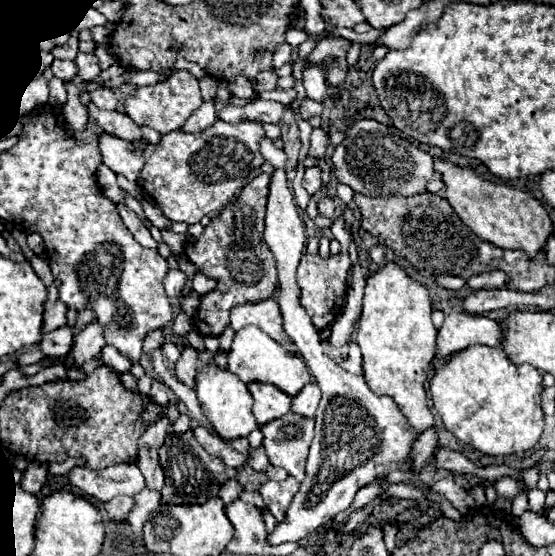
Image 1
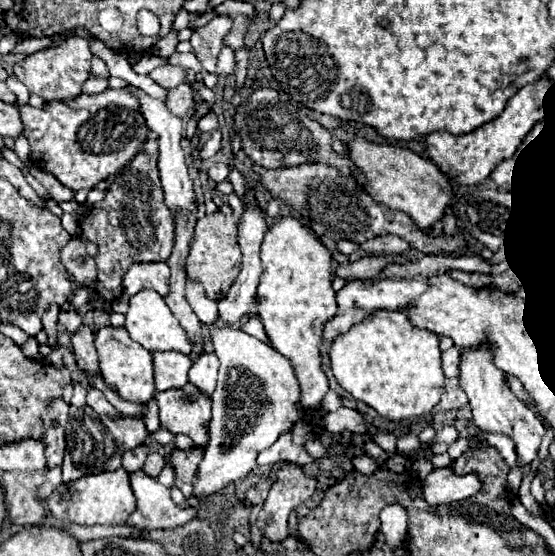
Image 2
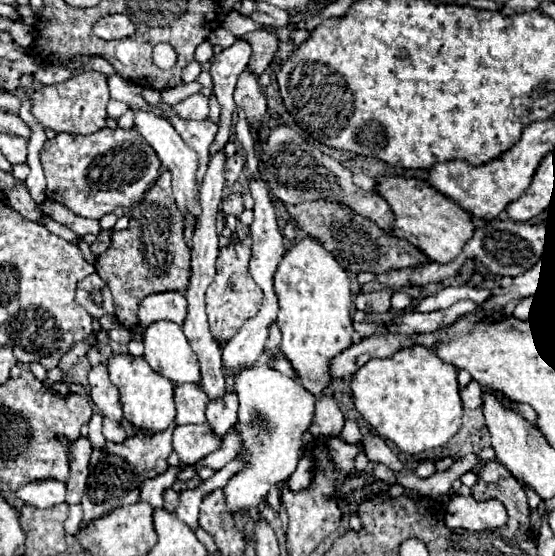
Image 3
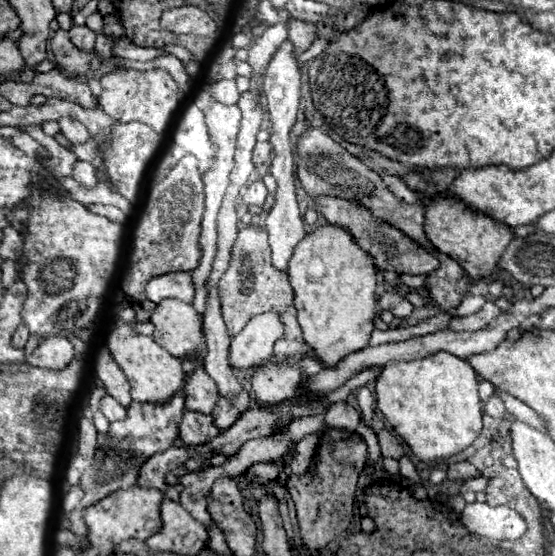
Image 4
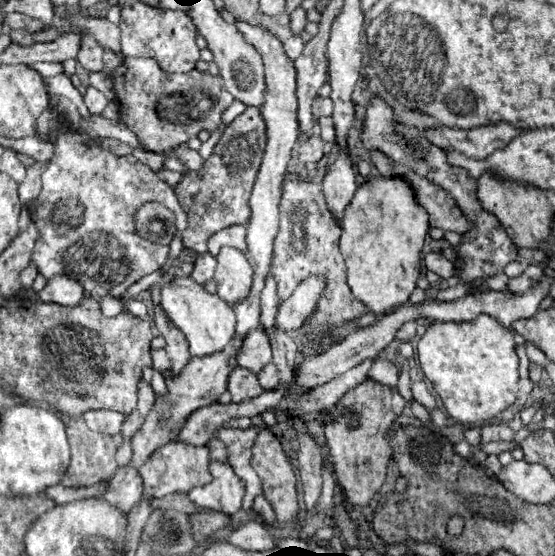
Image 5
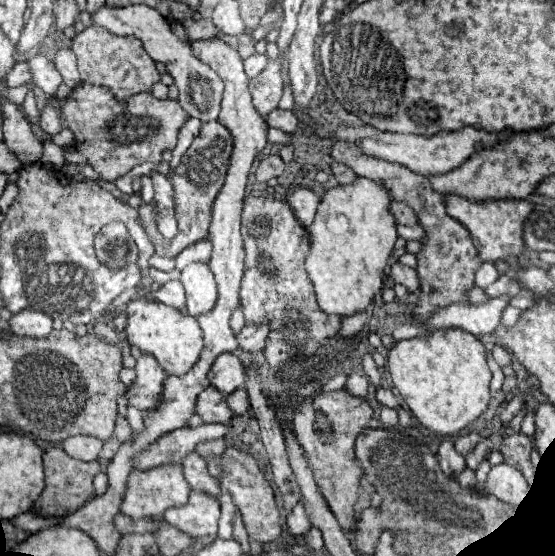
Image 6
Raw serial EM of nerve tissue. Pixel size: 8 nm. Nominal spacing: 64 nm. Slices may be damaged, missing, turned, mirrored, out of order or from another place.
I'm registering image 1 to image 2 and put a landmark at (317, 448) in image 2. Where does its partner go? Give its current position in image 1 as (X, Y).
(417, 484)

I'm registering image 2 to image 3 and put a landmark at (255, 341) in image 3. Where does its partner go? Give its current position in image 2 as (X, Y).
(237, 309)

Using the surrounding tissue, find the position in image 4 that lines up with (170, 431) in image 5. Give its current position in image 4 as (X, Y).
(121, 478)

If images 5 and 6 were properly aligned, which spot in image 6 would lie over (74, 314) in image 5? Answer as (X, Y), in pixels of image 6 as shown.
(43, 342)

